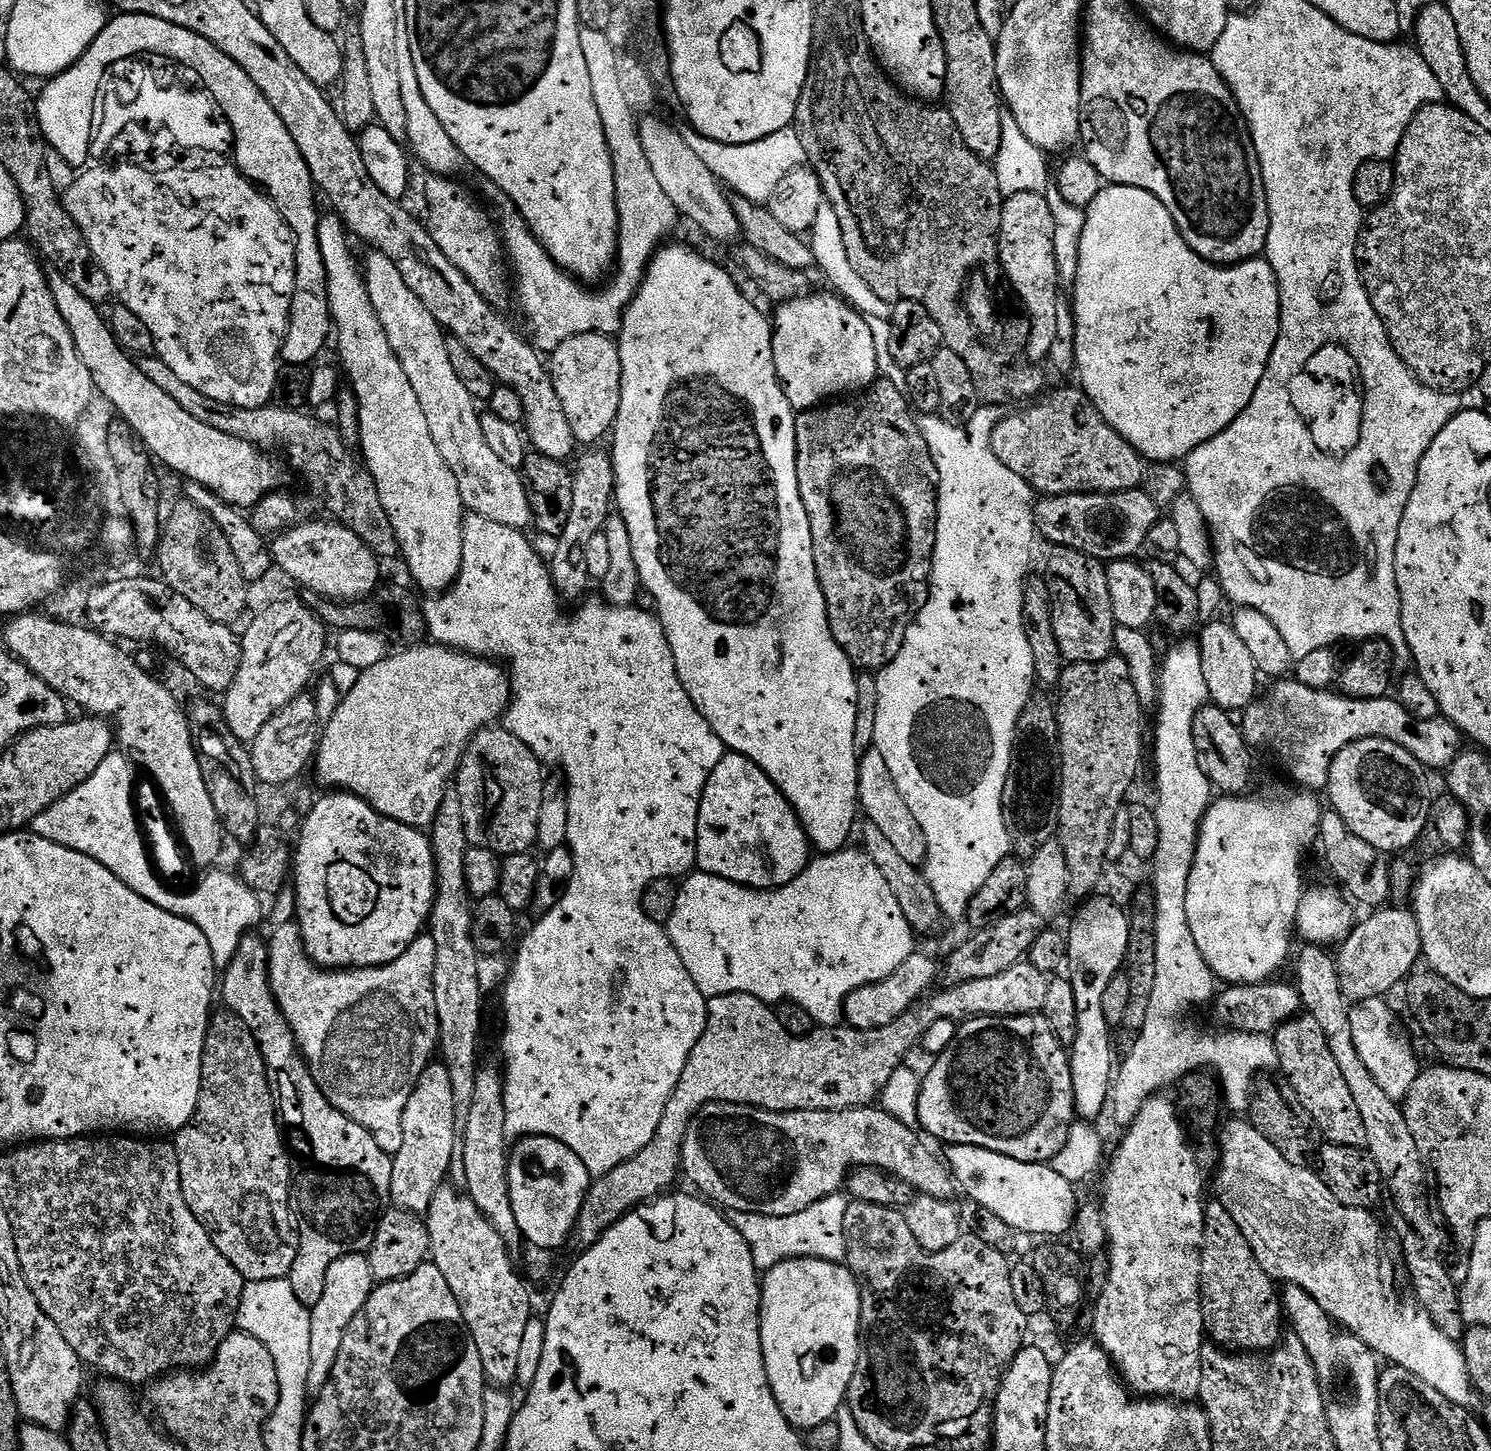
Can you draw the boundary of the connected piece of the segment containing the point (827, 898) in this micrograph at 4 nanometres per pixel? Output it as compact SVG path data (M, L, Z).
M852 846L845 847L839 852L817 855L808 867L802 870L802 874L798 874L798 878L794 878L781 888L748 888L744 884L735 884L726 878L718 878L696 870L679 881L674 914L670 914L666 931L674 950L678 950L678 958L682 958L682 966L686 966L686 974L694 978L694 986L698 986L698 990L704 997L711 998L737 992L750 994L769 1006L785 1002L797 1004L802 1006L802 1010L806 1010L806 1014L810 1014L810 1018L817 1025L836 1026L841 1023L844 1015L844 1000L851 992L867 984L882 982L882 978L890 978L890 974L894 974L894 970L898 970L898 966L902 966L902 962L906 962L906 958L910 958L912 953L917 951L917 933L913 931L900 905L895 902L884 904L884 898L886 899L888 895L889 890L881 871L864 850L855 852Z

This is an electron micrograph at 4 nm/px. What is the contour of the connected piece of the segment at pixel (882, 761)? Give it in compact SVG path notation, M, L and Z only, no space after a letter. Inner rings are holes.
M873 746L867 753L859 757L857 763L859 807L866 815L866 820L878 826L879 832L887 837L887 841L895 847L895 851L903 857L903 861L915 866L923 865L928 859L926 838L918 826L916 819L910 814L910 806L898 794L894 778L890 778L890 770L886 767L886 758Z

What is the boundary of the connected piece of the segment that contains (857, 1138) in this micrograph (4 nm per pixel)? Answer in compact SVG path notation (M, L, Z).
M703 1104L695 1116L688 1122L688 1129L684 1135L684 1147L682 1149L682 1172L692 1184L696 1184L695 1191L701 1197L715 1202L721 1209L729 1213L749 1212L750 1214L766 1214L767 1216L785 1216L786 1214L798 1214L814 1202L818 1202L827 1196L837 1195L845 1187L848 1174L854 1168L876 1168L879 1172L892 1176L895 1180L901 1180L908 1184L909 1189L915 1190L921 1196L929 1196L935 1200L945 1199L949 1194L948 1184L950 1176L945 1165L916 1137L917 1131L908 1127L885 1112L880 1106L865 1106L863 1108L847 1108L841 1112L767 1112L761 1108L751 1108L749 1104Z

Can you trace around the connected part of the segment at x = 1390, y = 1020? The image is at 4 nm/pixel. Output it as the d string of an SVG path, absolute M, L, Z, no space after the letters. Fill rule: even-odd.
M1375 996L1369 1000L1357 1000L1348 1009L1350 1029L1354 1034L1354 1046L1358 1050L1358 1058L1366 1064L1366 1070L1386 1090L1391 1100L1403 1101L1404 1096L1414 1086L1414 1078L1418 1078L1422 1071L1422 1064L1416 1061L1407 1042L1400 1037L1396 1029L1396 1020L1392 1017L1392 1008L1387 999Z

